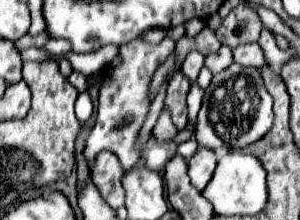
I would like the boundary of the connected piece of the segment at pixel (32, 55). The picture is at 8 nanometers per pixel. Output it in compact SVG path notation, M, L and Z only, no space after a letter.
M30 47L30 49L24 49L24 51L20 53L20 59L22 59L22 63L26 63L26 61L44 61L48 55L50 55L50 53L46 53L46 51L42 51L42 49Z

